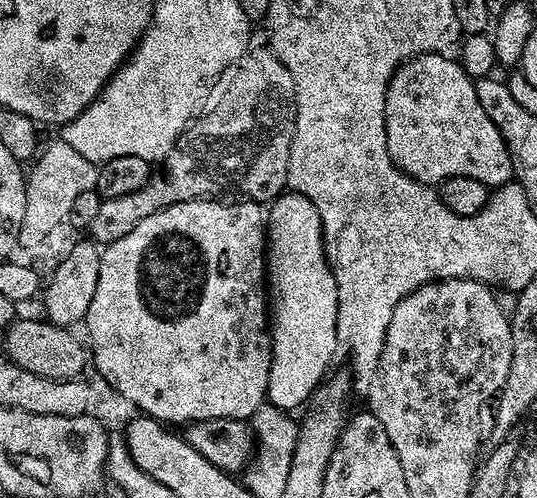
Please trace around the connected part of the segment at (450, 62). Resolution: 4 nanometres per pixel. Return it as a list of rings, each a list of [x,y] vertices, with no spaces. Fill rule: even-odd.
[[[433,53],[431,55],[417,54],[415,57],[407,60],[392,76],[391,83],[388,86],[388,96],[386,97],[386,111],[384,121],[386,123],[386,133],[388,134],[388,152],[390,157],[396,162],[396,166],[401,171],[405,171],[411,179],[417,179],[419,183],[429,185],[439,185],[446,179],[454,177],[466,177],[479,183],[483,183],[489,189],[504,187],[507,183],[513,182],[514,172],[512,169],[512,158],[508,152],[506,141],[502,133],[498,133],[498,125],[490,117],[486,117],[486,109],[482,109],[482,101],[478,101],[476,96],[476,85],[474,80],[464,72],[455,58],[447,59],[449,56],[444,53]]]

